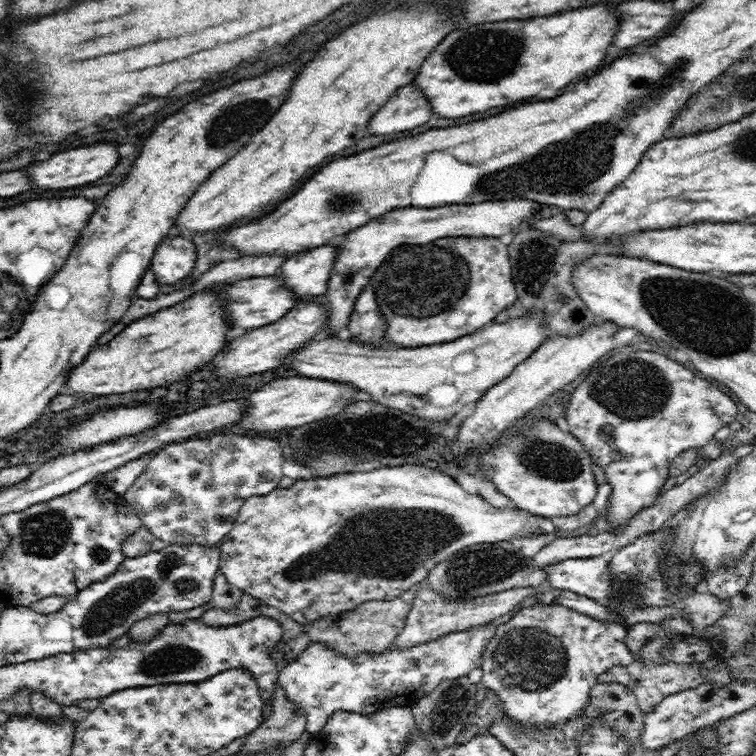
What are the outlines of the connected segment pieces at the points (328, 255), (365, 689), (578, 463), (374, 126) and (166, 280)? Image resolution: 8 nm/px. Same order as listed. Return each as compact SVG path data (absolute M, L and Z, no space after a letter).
M320 246L316 250L298 252L284 262L278 276L284 280L296 298L305 300L315 296L326 296L332 266L336 262L338 246Z
M488 622L484 626L450 632L412 648L362 652L352 658L340 656L323 642L312 642L296 660L288 662L280 670L277 682L286 691L286 697L305 712L306 730L310 734L318 734L338 710L368 715L393 706L410 707L441 682L467 676L471 670L480 667L485 646L496 629L493 622Z
M546 418L540 420L518 420L512 428L508 428L508 434L514 434L508 438L502 446L490 446L480 452L480 464L484 468L484 475L490 478L496 489L505 497L510 498L522 511L532 512L538 516L568 517L579 514L586 506L592 504L596 497L596 480L590 466L591 455L583 448L583 445L571 433L567 434L552 424Z
M414 84L400 88L380 112L374 114L368 130L372 134L392 134L422 126L432 116L432 106Z
M167 237L156 246L156 252L152 256L151 269L154 271L156 282L162 284L174 284L178 280L184 280L196 264L196 246L192 240L186 238Z

